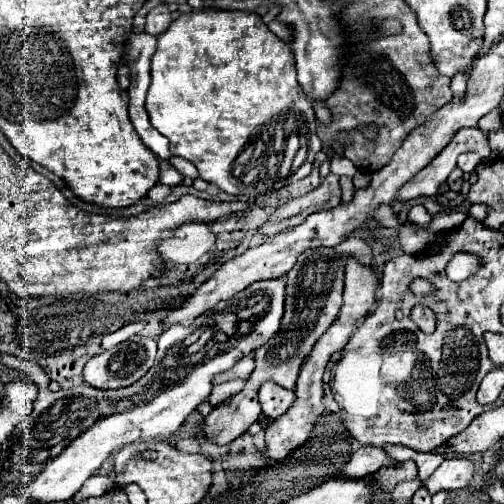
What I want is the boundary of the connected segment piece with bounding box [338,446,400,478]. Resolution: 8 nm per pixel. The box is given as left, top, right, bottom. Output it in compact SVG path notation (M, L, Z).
M358 448L352 458L348 460L348 464L340 470L338 478L366 478L372 476L374 472L378 472L380 468L390 468L400 464L398 460L394 460L384 448Z

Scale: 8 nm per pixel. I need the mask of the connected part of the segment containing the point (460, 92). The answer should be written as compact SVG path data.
M460 74L460 76L452 78L450 88L452 88L452 94L454 94L456 98L462 98L462 96L464 96L464 92L466 92L466 82L468 82L468 74Z

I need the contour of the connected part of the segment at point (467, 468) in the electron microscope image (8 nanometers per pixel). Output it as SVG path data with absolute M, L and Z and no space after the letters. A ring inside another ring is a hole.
M448 458L444 460L436 472L422 482L422 486L434 496L440 490L460 490L466 488L474 474L474 464L466 458Z

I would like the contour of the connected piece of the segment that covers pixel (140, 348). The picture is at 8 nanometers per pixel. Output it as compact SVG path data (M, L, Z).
M132 336L128 342L122 342L110 350L104 350L98 356L90 358L84 366L84 380L92 388L100 388L100 390L118 390L118 388L132 386L150 370L150 366L154 364L154 356L156 356L156 340L154 338Z

